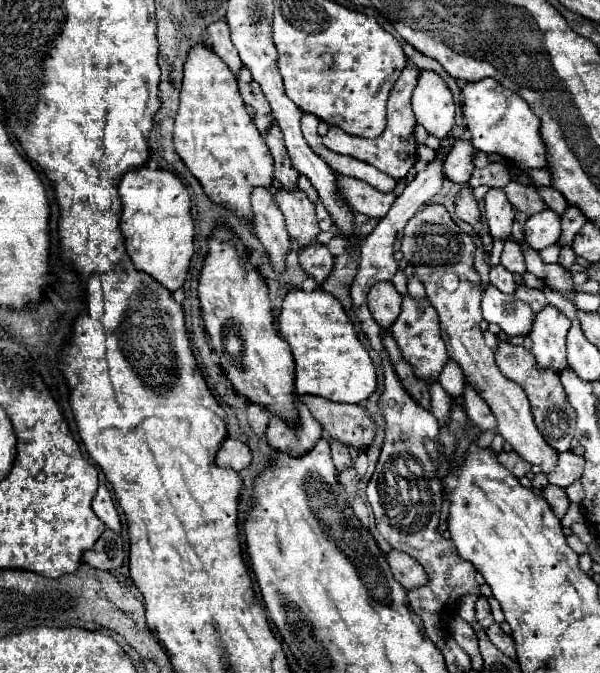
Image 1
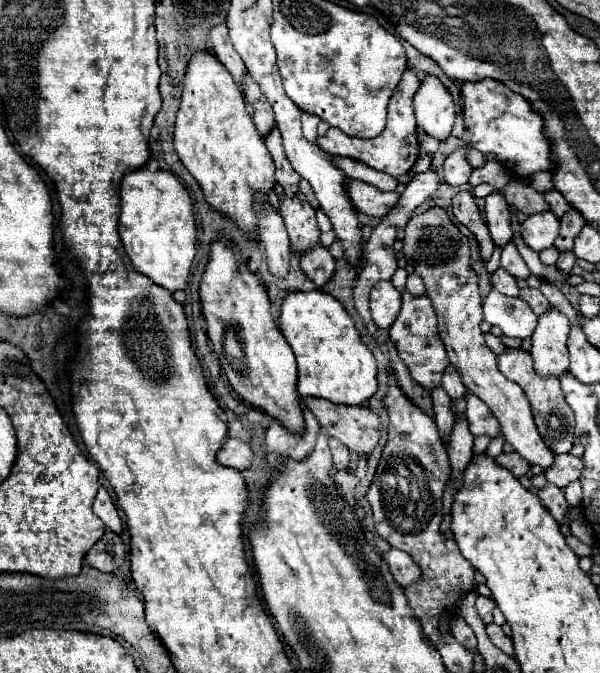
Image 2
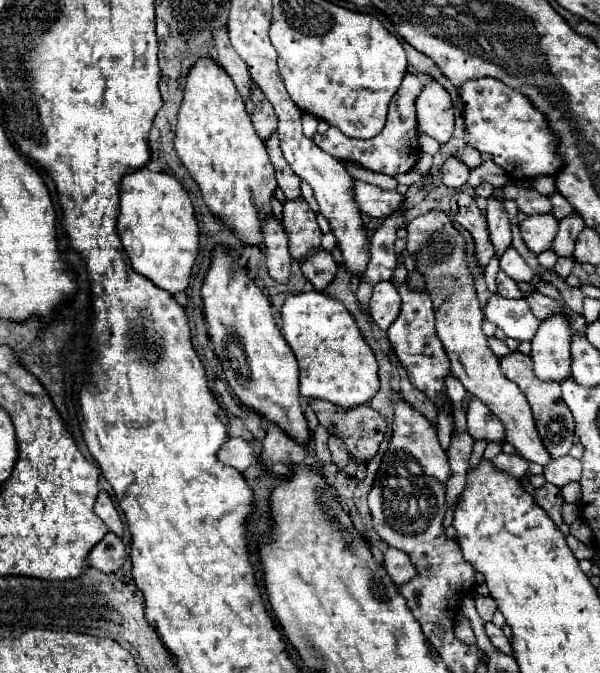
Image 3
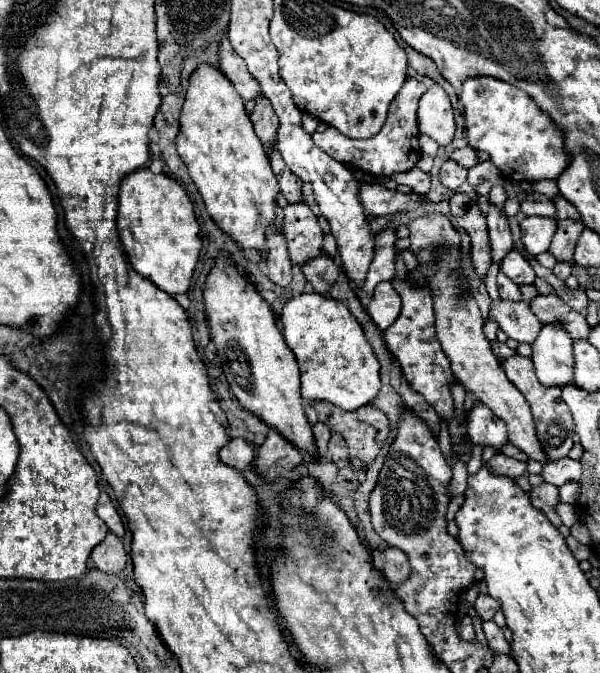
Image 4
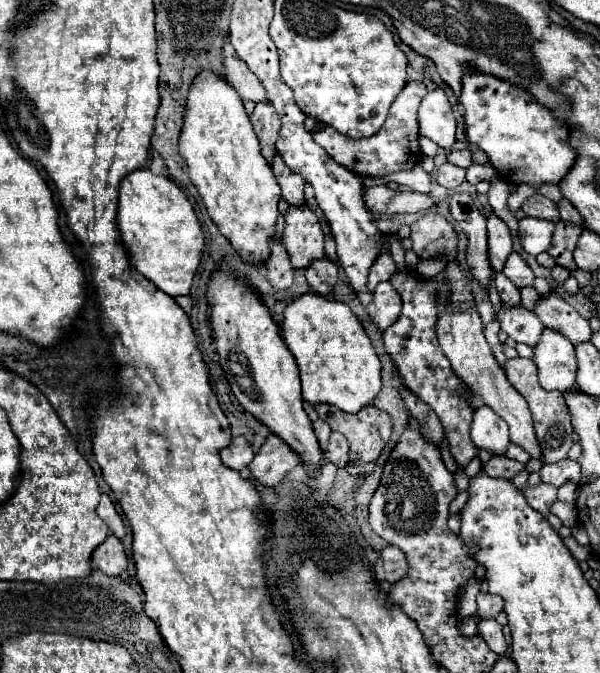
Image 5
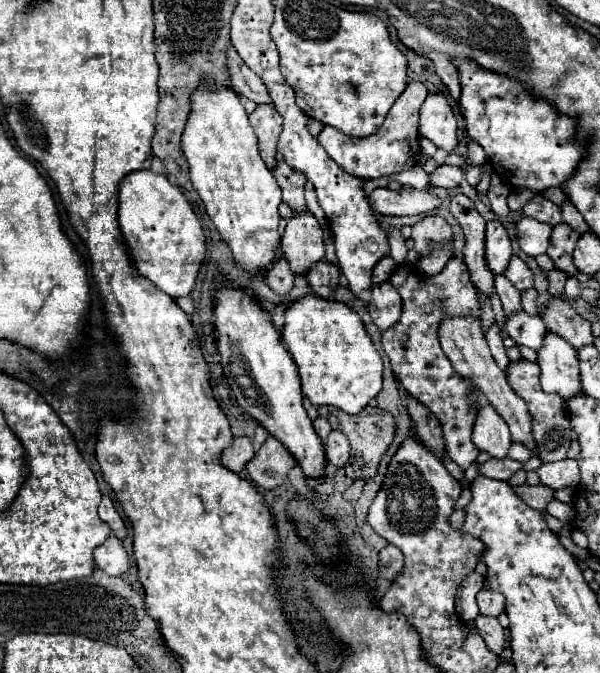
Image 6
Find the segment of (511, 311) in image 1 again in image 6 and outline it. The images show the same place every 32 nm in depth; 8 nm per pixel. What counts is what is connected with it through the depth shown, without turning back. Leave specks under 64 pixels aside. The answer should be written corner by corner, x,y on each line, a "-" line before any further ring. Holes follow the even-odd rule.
516,312
514,316
508,316
504,332
510,338
514,338
516,344
536,350
536,348
540,348
540,344
544,344
544,332
548,332
548,330
544,328
544,320
540,320
538,316
530,316
526,312

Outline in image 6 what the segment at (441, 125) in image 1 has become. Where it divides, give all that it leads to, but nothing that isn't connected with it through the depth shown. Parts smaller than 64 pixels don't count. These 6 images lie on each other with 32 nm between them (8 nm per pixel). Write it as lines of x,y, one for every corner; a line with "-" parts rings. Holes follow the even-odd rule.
430,94
420,108
420,136
452,152
458,146
458,124
444,94

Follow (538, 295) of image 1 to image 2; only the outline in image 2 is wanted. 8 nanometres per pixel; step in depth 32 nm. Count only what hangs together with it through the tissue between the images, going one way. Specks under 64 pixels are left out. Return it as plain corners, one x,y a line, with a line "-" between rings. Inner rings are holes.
534,288
520,290
520,298
530,304
532,312
536,312
536,316
542,316
544,312
548,312
548,308
552,308
552,304
548,302
548,298
540,290
534,290

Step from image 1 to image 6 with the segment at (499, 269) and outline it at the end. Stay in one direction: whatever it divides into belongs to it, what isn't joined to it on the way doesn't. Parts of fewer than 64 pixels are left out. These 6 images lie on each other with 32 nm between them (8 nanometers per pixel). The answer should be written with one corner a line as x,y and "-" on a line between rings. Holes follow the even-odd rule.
496,276
496,294
502,302
502,308
508,316
512,316
516,310
522,310
520,304
520,292
510,284
510,280
506,276

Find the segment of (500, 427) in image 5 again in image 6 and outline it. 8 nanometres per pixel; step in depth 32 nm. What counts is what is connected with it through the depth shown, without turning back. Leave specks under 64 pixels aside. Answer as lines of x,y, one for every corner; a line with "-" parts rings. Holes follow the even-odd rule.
480,408
472,440
478,446
478,450
488,452
492,458
506,458
508,448
512,444
510,430
494,408

